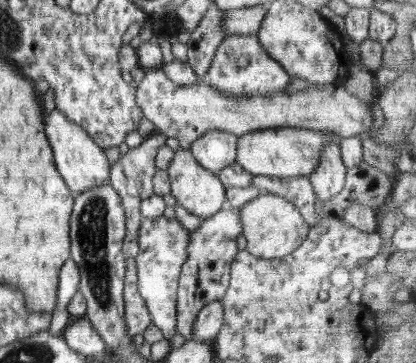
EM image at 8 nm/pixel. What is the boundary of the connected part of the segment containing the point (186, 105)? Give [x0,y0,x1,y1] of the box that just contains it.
[135,68,374,147]

